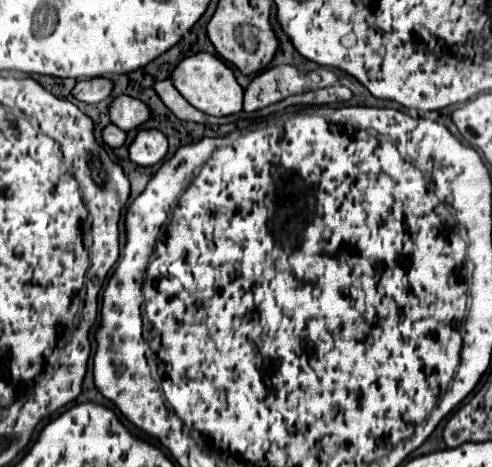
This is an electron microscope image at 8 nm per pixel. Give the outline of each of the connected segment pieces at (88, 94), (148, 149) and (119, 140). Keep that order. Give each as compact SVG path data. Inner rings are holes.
M90 78L90 80L82 80L74 86L72 94L76 96L76 100L82 102L90 102L90 104L98 104L102 100L106 100L114 90L114 82L110 78Z
M140 130L128 150L130 160L138 166L154 166L168 154L168 140L158 130Z
M108 124L108 126L102 130L102 138L104 138L104 142L106 142L110 148L120 148L120 146L126 142L126 132L120 130L120 128L114 126L114 124Z

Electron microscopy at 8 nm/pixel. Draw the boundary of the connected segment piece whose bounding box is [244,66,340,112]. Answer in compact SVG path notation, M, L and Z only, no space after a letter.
M274 66L258 74L244 90L244 112L256 112L288 96L328 88L338 82L340 78L328 68L316 68L300 76L294 66Z

